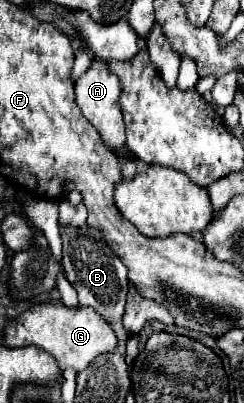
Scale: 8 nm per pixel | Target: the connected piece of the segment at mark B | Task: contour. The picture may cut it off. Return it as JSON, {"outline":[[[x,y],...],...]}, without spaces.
{"outline":[[[87,225],[79,229],[67,229],[63,235],[63,267],[67,273],[67,279],[79,293],[79,305],[89,305],[109,325],[121,327],[123,307],[125,307],[125,295],[127,295],[127,267],[123,261],[111,251],[111,247],[105,243],[103,235],[97,229],[91,229]]]}

